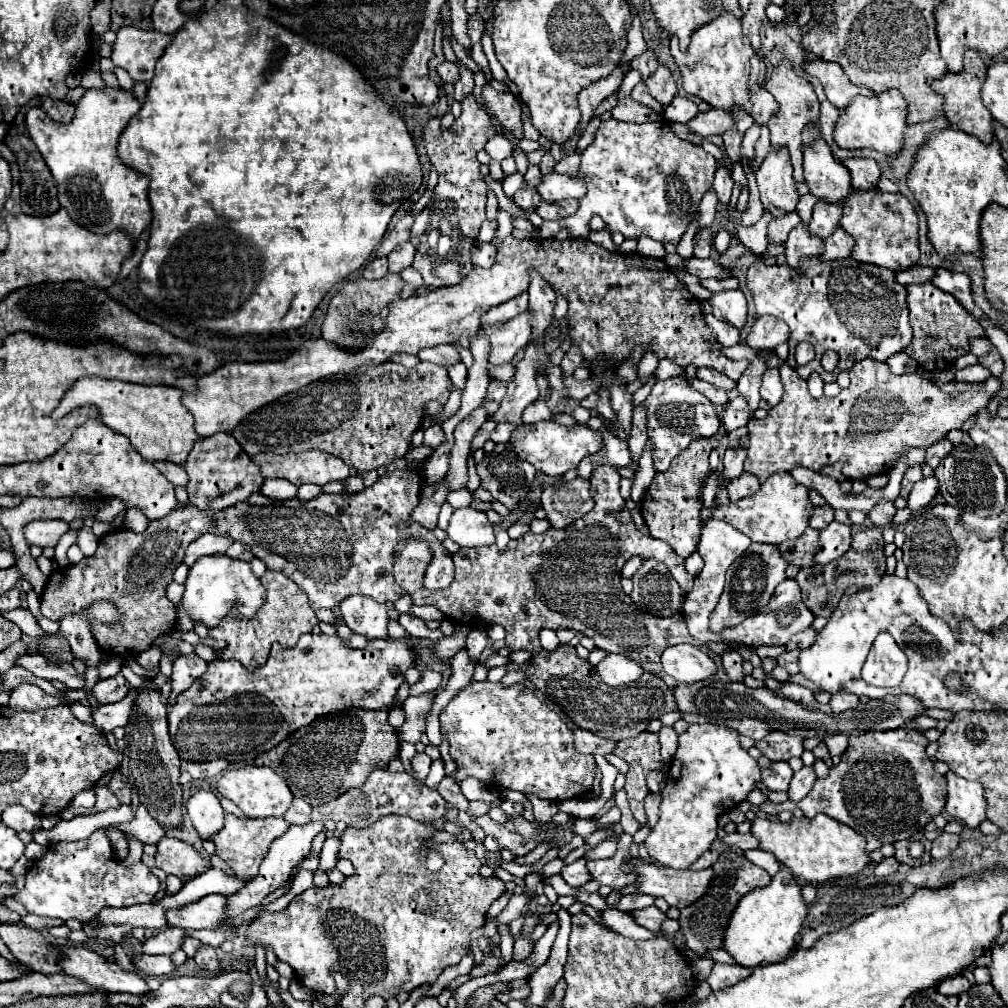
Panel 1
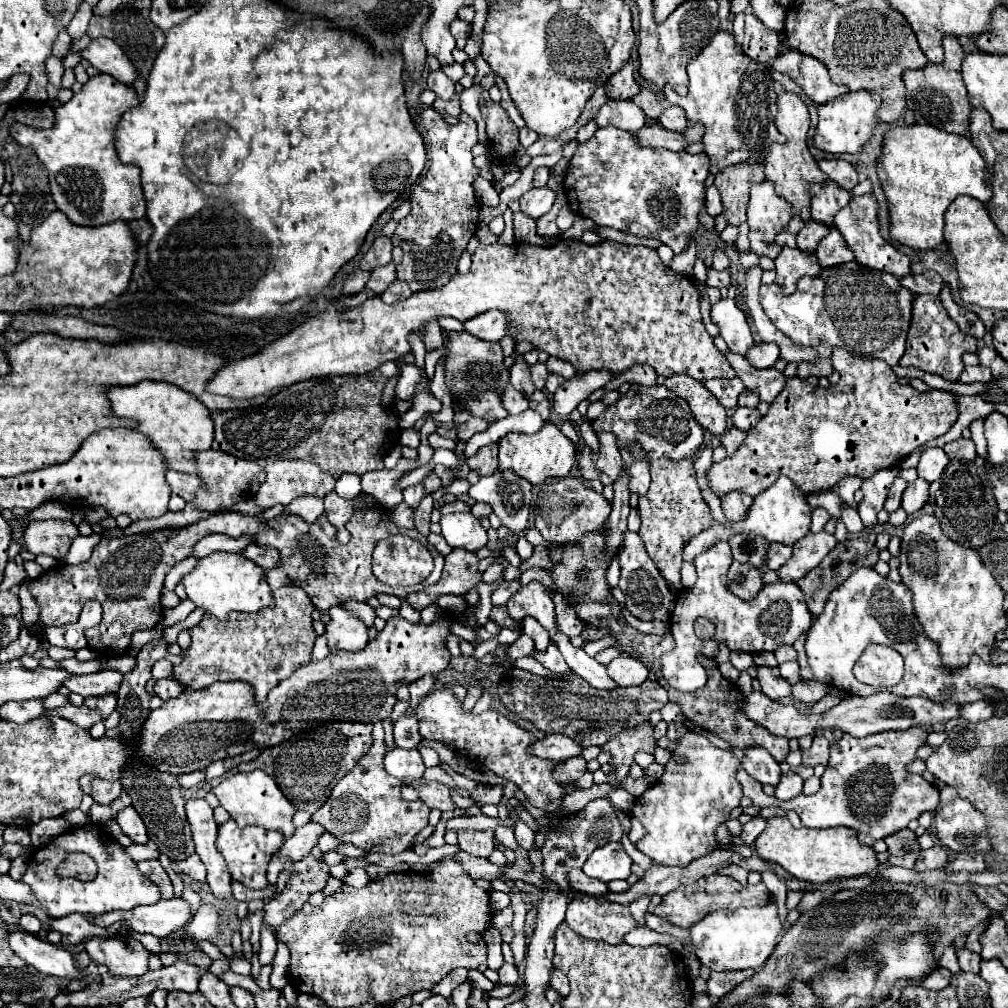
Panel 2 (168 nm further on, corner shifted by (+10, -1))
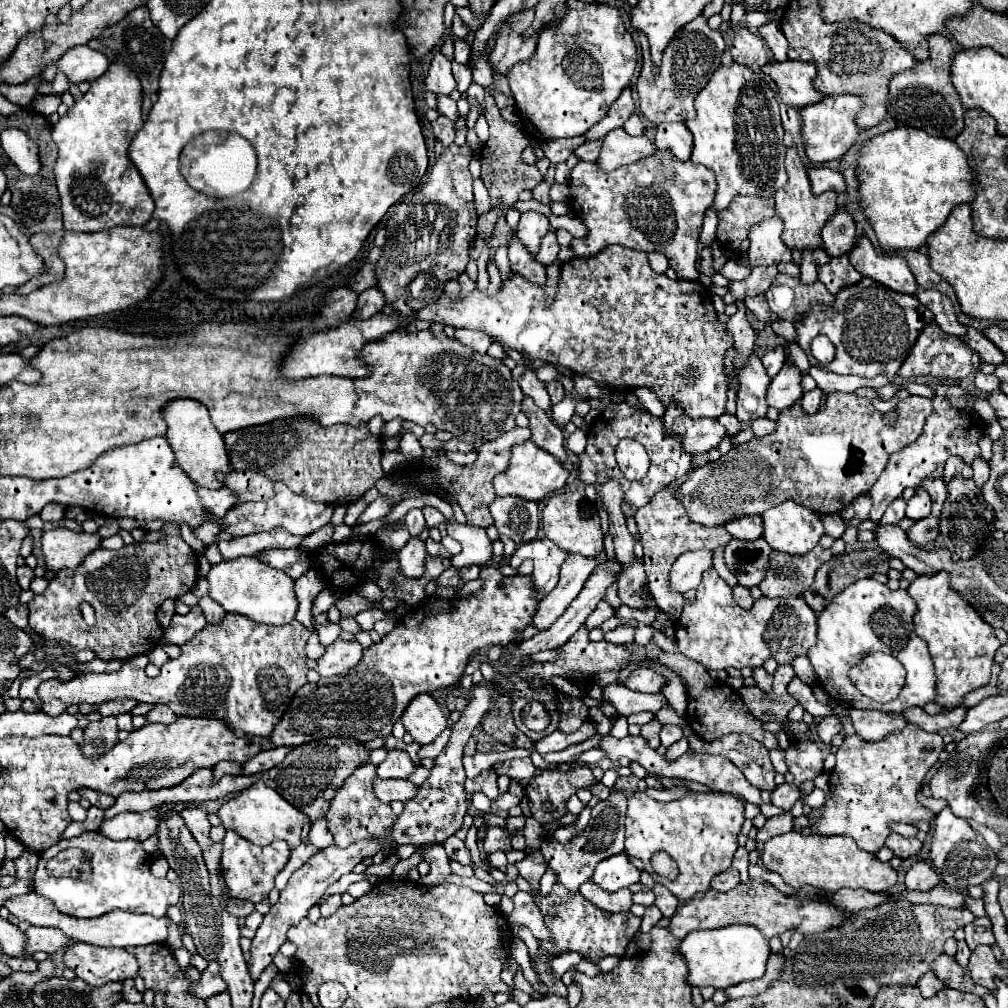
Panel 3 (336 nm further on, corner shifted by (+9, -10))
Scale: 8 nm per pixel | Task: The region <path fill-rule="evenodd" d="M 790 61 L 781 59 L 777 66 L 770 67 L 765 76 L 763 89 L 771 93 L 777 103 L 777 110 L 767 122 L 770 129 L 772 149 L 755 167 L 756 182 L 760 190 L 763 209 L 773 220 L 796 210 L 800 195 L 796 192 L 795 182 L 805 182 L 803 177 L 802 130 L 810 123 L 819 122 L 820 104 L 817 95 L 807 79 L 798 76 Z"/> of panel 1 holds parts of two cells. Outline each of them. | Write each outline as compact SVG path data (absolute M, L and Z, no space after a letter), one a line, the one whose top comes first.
M781 59L777 66L770 67L765 76L763 89L771 93L777 103L777 110L767 122L770 129L771 143L774 147L785 148L789 152L795 182L805 182L803 177L803 143L802 130L810 123L819 122L820 104L817 95L807 79L798 76L792 69L790 61Z
M781 147L771 148L755 167L755 178L763 209L775 220L795 211L800 195L795 189L789 152Z

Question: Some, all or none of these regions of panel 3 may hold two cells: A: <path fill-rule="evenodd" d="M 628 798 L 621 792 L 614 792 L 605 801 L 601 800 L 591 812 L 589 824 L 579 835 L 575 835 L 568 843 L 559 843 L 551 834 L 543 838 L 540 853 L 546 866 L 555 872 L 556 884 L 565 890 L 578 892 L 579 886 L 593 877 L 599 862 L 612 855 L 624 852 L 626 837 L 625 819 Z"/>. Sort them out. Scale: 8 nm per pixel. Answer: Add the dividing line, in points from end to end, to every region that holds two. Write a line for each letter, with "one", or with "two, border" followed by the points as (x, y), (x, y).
A: one

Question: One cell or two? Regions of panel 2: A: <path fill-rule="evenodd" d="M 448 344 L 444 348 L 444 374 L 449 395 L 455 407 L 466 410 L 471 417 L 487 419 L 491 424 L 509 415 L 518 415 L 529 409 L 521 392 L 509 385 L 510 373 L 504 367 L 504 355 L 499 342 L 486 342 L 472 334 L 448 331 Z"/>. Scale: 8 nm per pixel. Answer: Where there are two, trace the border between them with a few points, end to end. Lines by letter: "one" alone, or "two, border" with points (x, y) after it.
A: two, border (508, 384), (501, 398), (502, 406), (509, 414)

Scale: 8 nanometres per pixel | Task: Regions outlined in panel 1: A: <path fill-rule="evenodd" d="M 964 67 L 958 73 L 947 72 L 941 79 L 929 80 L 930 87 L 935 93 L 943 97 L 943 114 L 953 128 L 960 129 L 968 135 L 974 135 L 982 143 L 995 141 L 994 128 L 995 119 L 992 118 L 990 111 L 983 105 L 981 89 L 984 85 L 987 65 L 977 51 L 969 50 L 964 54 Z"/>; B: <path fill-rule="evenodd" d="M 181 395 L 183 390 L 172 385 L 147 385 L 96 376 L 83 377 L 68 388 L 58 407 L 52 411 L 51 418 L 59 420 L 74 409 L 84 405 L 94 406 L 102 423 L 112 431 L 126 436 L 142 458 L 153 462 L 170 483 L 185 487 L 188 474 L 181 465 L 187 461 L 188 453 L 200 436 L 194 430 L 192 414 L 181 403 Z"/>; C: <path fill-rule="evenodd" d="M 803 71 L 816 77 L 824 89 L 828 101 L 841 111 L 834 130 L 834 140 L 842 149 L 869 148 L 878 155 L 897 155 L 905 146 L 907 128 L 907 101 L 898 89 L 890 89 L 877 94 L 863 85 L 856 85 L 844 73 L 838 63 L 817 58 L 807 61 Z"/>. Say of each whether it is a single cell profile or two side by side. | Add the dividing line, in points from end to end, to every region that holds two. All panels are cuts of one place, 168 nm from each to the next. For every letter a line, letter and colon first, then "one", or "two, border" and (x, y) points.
A: one
B: two, border (152, 461), (154, 459), (169, 460), (180, 466)
C: two, border (877, 94), (871, 96), (858, 94), (841, 111)

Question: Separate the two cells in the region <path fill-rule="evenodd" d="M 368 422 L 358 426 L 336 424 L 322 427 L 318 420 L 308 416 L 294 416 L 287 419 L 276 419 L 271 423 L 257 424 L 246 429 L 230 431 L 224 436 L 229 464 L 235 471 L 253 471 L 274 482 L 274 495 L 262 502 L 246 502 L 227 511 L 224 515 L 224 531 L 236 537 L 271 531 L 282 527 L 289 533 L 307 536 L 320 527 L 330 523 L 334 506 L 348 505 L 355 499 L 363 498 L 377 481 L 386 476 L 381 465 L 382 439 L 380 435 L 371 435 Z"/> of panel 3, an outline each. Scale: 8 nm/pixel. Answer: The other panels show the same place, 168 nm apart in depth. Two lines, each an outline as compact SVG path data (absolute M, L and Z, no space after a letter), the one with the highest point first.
M294 416L276 419L271 423L257 424L246 429L230 431L224 436L229 464L235 471L253 471L273 482L281 481L295 492L312 501L322 501L330 505L348 505L355 499L363 498L377 481L386 476L381 465L382 439L380 435L371 435L368 422L358 426L336 424L322 427L318 420L308 416Z
M281 481L274 482L273 489L274 495L269 500L241 503L227 511L224 515L224 531L236 537L243 537L250 533L271 531L273 528L282 527L293 535L307 536L330 523L334 505L296 495Z

